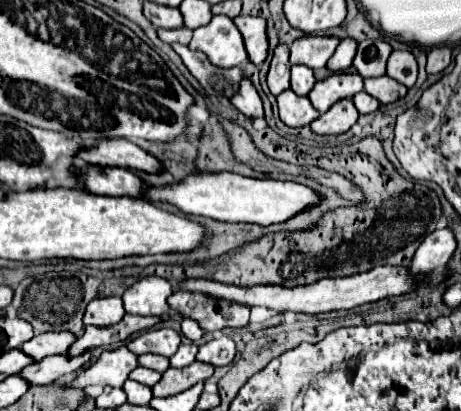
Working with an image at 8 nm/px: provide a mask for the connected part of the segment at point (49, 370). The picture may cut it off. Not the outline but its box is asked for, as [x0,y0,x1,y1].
[20,351,92,385]

